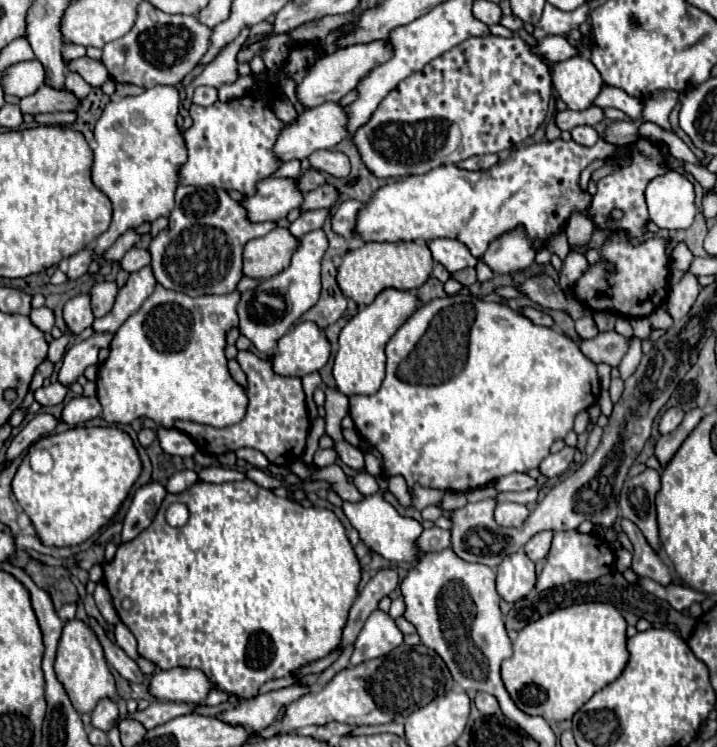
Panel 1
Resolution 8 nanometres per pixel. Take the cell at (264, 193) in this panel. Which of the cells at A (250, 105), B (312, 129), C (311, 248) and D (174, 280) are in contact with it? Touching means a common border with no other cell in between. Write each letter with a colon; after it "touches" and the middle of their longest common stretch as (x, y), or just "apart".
A: touches (256, 183)
B: apart
C: apart
D: touches (249, 219)

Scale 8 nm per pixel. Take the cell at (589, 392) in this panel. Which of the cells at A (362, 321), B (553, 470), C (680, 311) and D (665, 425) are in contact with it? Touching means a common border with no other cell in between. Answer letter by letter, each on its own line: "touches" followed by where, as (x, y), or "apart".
A: touches (386, 356)
B: touches (543, 459)
C: apart
D: apart

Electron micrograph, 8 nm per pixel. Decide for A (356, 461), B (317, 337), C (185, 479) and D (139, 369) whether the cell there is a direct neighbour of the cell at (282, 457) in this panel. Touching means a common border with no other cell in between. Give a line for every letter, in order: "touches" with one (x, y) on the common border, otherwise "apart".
A: apart
B: touches (280, 373)
C: apart
D: touches (212, 425)

